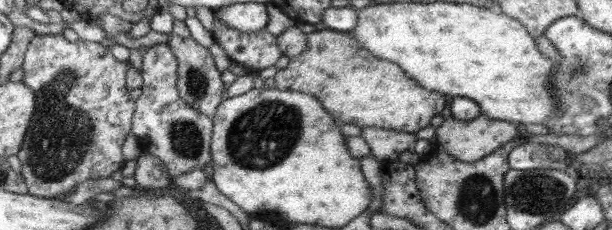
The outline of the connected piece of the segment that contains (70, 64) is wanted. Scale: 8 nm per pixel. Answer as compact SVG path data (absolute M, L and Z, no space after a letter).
M61 33L35 36L28 45L22 68L22 82L35 92L37 100L37 111L17 153L28 193L39 198L60 198L73 192L80 183L110 178L111 173L119 171L123 165L121 145L131 131L131 117L137 105L126 86L129 64L117 61L101 42L79 39L73 43Z

